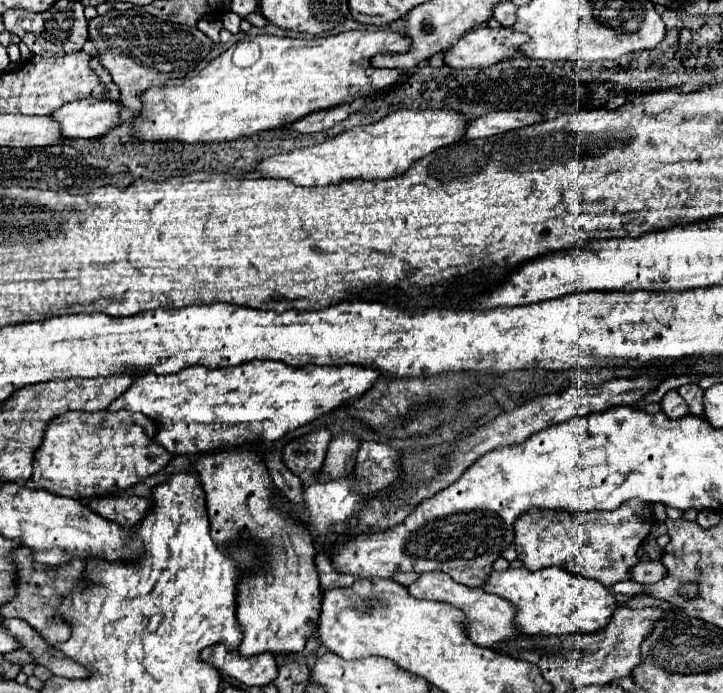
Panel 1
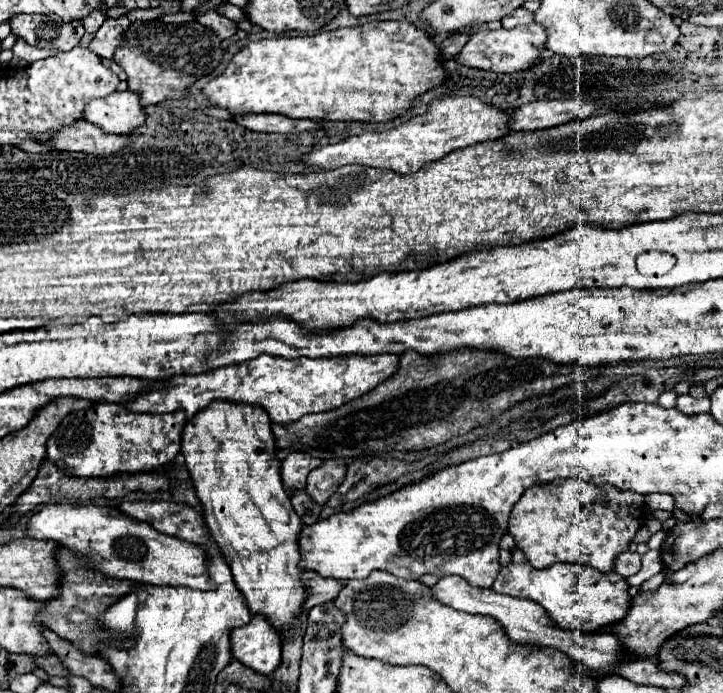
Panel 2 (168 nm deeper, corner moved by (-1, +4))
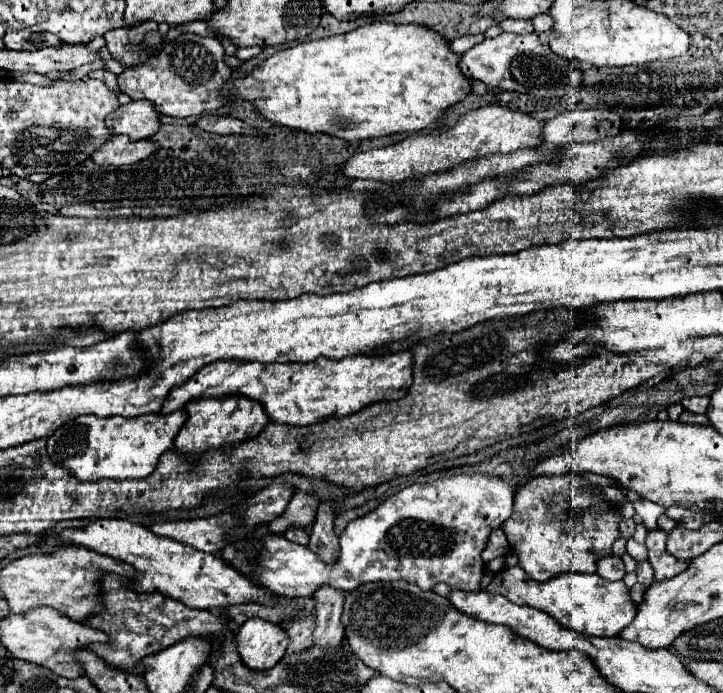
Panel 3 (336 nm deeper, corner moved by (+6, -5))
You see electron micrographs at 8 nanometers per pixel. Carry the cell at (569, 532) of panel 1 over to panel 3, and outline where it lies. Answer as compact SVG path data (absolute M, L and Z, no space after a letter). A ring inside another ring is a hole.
M559 475L559 477L535 477L529 479L515 495L515 511L511 517L521 519L507 519L501 529L507 535L509 545L519 557L519 565L523 571L535 579L535 581L547 581L559 573L595 573L597 561L611 555L611 545L619 537L619 523L623 515L615 511L615 505L607 501L603 491L599 487L591 487L587 479L577 477L575 483L571 475Z

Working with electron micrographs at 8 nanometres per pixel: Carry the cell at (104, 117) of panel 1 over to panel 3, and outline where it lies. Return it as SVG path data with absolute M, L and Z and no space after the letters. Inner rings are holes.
M131 101L107 115L105 125L115 135L127 135L133 141L149 139L159 127L159 113L149 101Z

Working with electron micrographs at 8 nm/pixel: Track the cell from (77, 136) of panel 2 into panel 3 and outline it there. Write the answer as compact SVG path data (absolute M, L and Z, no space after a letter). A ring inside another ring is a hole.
M113 135L111 139L107 139L93 155L93 163L97 165L129 165L133 161L141 161L147 159L157 147L153 147L153 143L145 141L131 141L125 135Z

